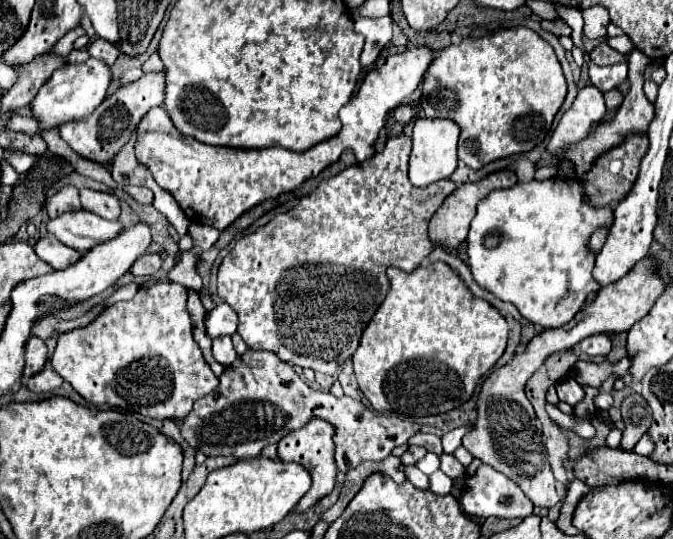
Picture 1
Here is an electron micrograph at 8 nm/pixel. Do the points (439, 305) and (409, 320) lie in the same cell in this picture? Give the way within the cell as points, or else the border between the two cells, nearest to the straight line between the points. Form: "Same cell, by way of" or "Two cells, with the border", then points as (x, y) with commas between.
Same cell, by way of (432, 304)

